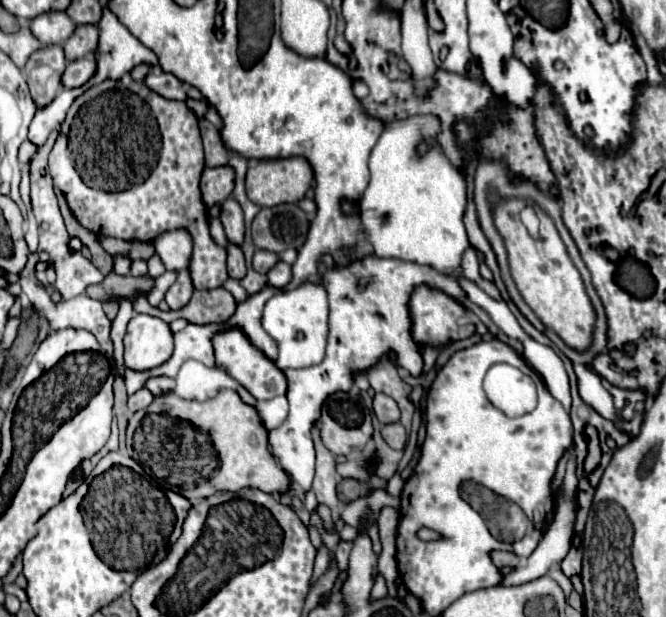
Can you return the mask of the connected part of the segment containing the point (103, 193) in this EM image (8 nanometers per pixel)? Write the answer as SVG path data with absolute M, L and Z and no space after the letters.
M110 79L102 81L100 85L90 87L76 101L80 103L78 113L74 115L74 121L70 125L70 131L64 131L62 129L62 133L58 135L58 139L54 143L54 149L50 153L48 169L50 169L50 175L54 179L54 185L64 193L64 197L68 201L68 207L72 209L72 213L80 221L80 225L86 227L86 229L90 229L98 237L108 235L108 237L118 237L118 239L124 239L124 241L152 241L152 239L156 239L164 231L170 231L170 229L188 229L192 233L192 239L194 239L194 253L192 253L192 261L190 261L190 275L192 275L194 287L196 289L214 289L214 287L220 287L228 279L228 273L226 273L226 249L224 247L218 247L212 241L210 233L208 233L206 207L202 203L200 187L198 187L200 185L200 175L202 175L202 169L204 169L204 151L202 151L202 139L200 139L196 115L190 109L186 109L186 103L184 101L170 101L170 99L158 97L158 93L146 89L144 85L140 85L140 91L138 93L130 93L130 89L126 89L120 81L110 81Z

